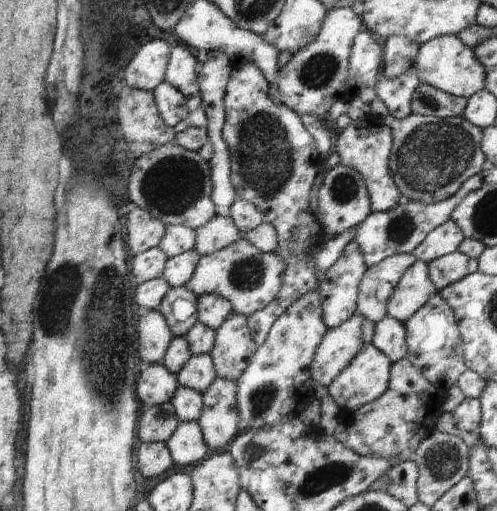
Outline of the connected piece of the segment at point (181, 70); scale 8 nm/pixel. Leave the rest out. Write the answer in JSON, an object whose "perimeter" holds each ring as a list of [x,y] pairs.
{"perimeter":[[[175,45],[171,48],[165,73],[165,80],[184,95],[189,113],[200,107],[201,103],[201,93],[194,73],[196,62],[197,57],[186,47]]]}

